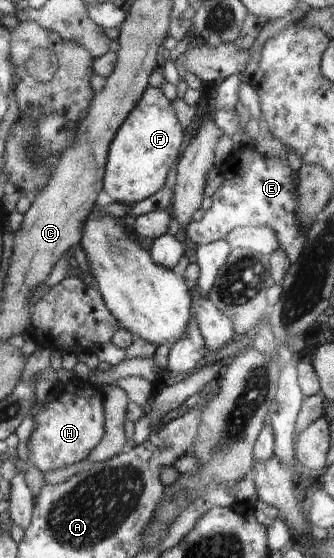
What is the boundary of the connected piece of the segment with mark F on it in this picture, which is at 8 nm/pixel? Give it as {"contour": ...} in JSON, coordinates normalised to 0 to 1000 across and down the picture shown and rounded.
{"contour":[[[446,154],[332,258],[308,323],[308,357],[398,371],[482,341],[515,294],[539,280],[554,238],[485,161]]]}

